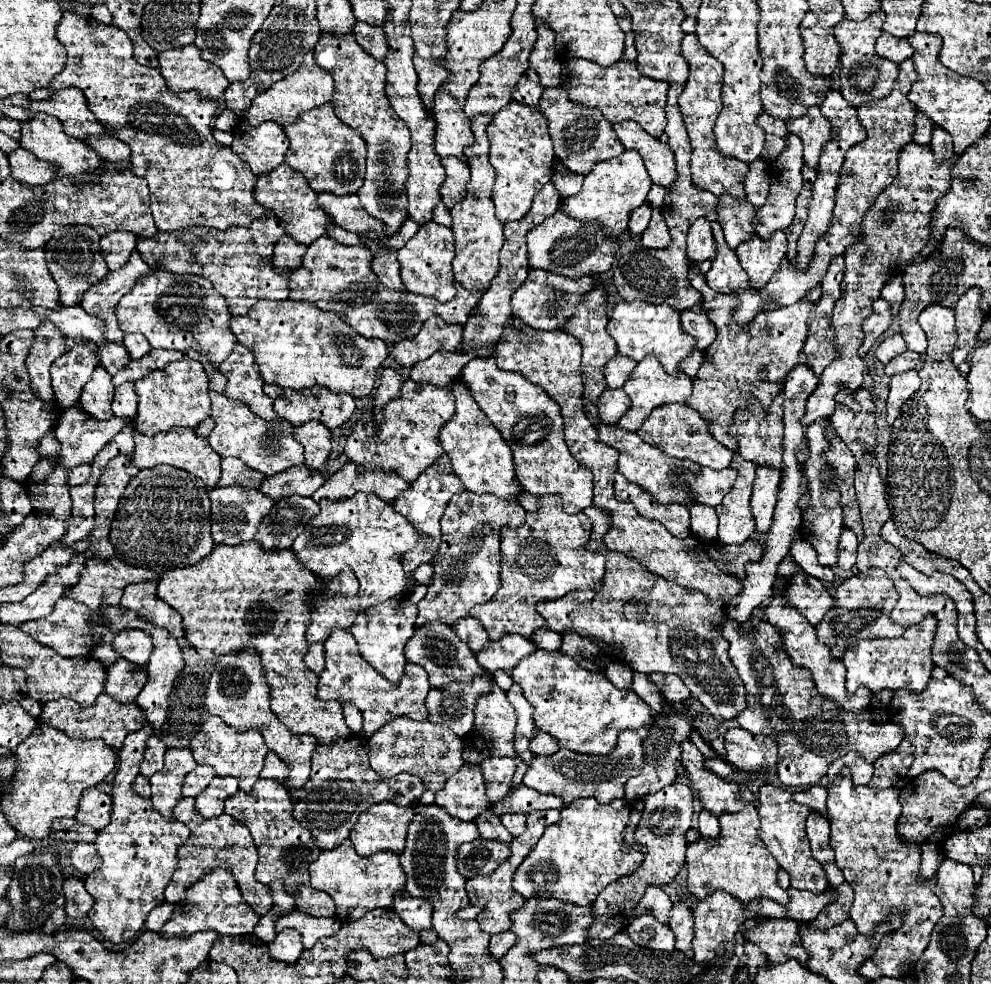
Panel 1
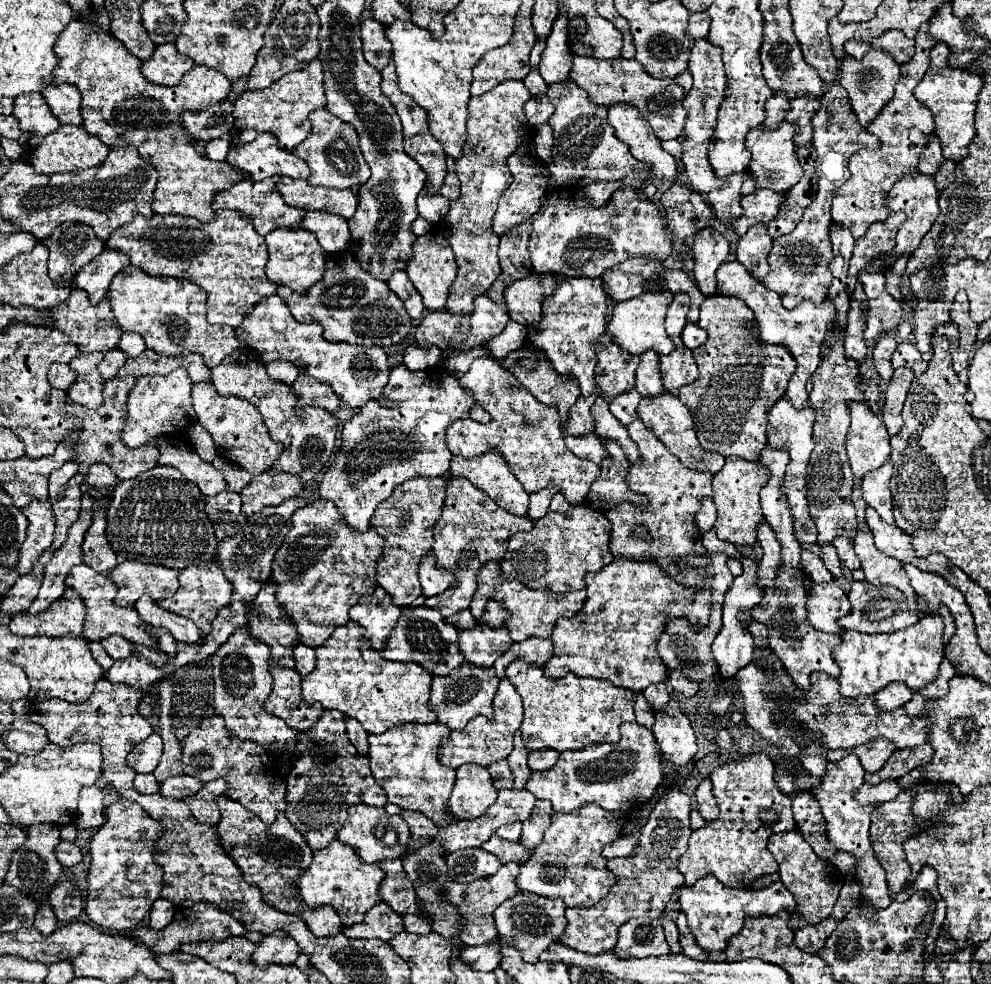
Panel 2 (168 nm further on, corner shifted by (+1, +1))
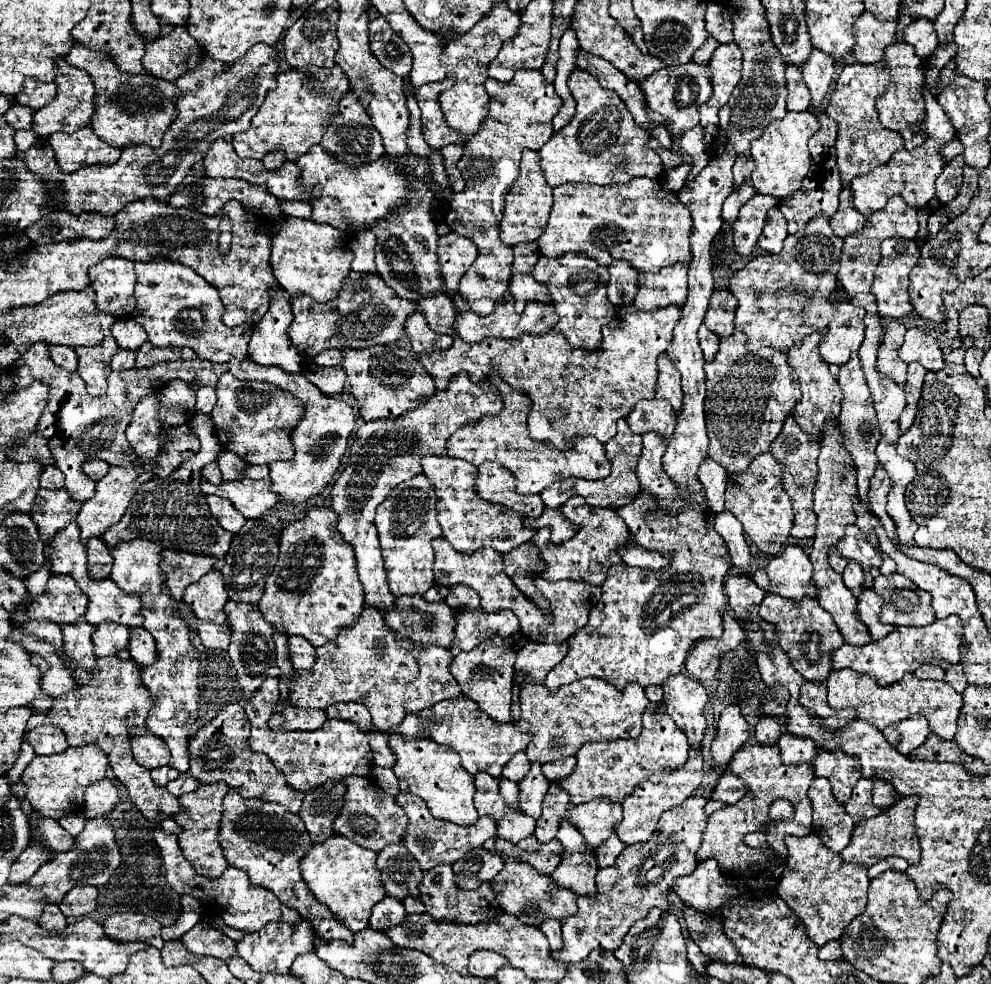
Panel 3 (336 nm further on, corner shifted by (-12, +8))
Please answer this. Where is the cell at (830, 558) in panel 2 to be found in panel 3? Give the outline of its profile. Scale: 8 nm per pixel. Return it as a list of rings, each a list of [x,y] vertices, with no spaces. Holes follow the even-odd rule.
[[[849,561],[847,569],[843,571],[843,583],[853,591],[855,597],[861,595],[861,591],[865,589],[865,585],[863,585],[865,583],[865,575],[863,575],[863,569],[861,569],[859,563]]]

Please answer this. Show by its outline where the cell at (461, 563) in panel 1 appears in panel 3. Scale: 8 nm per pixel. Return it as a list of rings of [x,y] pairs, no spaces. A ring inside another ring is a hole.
[[[425,455],[421,459],[423,475],[431,481],[437,491],[437,519],[443,529],[443,539],[447,539],[459,553],[471,553],[481,547],[491,547],[499,553],[513,551],[525,541],[531,541],[535,529],[523,525],[523,517],[513,511],[505,511],[503,505],[491,505],[483,501],[473,489],[477,479],[477,467],[443,455]]]

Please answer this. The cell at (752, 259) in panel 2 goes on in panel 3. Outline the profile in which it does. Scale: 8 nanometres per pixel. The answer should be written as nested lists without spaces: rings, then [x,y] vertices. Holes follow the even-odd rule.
[[[773,207],[767,215],[763,235],[759,237],[759,247],[767,253],[779,253],[781,247],[783,247],[785,237],[787,237],[787,221],[781,215],[779,207]]]

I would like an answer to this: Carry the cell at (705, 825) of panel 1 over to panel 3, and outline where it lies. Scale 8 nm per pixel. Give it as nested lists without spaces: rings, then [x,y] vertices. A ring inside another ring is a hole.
[[[725,773],[719,779],[719,783],[715,785],[711,797],[717,799],[717,801],[723,801],[727,805],[731,805],[731,803],[737,803],[745,793],[747,793],[747,785],[741,779],[737,779],[735,775]]]

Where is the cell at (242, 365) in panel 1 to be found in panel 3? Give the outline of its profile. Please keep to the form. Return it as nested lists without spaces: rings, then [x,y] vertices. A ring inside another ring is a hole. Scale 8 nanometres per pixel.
[[[231,359],[229,363],[229,371],[237,377],[237,379],[259,379],[259,381],[267,381],[273,383],[277,387],[281,387],[283,391],[293,393],[297,399],[301,399],[305,403],[305,415],[299,421],[299,427],[293,431],[293,445],[295,445],[295,457],[287,463],[273,463],[269,465],[269,479],[271,479],[271,489],[275,495],[279,495],[281,503],[289,503],[289,505],[299,505],[309,501],[315,495],[321,495],[323,489],[333,481],[333,475],[337,473],[339,465],[341,465],[341,457],[347,449],[347,439],[355,427],[355,413],[353,409],[339,399],[327,397],[323,395],[313,383],[309,383],[305,379],[303,373],[299,375],[291,375],[285,373],[279,367],[263,367],[253,363],[251,359],[245,361],[237,361]]]

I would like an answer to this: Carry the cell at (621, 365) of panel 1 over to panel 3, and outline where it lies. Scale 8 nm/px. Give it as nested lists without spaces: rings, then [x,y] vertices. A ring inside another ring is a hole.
[[[663,307],[661,311],[653,313],[619,313],[613,321],[603,327],[603,341],[597,349],[585,347],[571,347],[571,343],[561,337],[557,331],[549,331],[547,335],[523,335],[517,341],[503,341],[503,339],[483,339],[479,343],[467,343],[459,337],[453,339],[453,345],[445,351],[421,353],[419,361],[429,371],[435,381],[437,391],[445,391],[449,387],[449,379],[453,375],[465,371],[473,383],[489,381],[493,369],[497,369],[499,377],[509,383],[513,389],[523,391],[531,399],[529,411],[529,435],[545,445],[555,449],[567,449],[575,443],[575,439],[583,439],[587,435],[597,437],[601,443],[613,439],[617,427],[617,419],[627,417],[633,411],[635,403],[641,399],[655,399],[657,387],[657,357],[667,349],[667,343],[673,339],[673,329],[681,319],[681,307]]]

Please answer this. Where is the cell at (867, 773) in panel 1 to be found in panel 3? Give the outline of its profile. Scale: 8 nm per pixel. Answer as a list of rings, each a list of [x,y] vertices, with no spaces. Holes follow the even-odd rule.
[[[913,715],[897,725],[891,725],[883,731],[885,739],[901,753],[909,755],[913,749],[917,749],[925,739],[929,737],[929,721],[921,715]]]

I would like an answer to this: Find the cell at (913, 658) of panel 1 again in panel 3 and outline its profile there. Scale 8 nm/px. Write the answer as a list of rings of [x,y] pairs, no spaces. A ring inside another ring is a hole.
[[[951,615],[941,621],[937,619],[935,623],[925,625],[925,627],[897,627],[885,639],[863,645],[863,647],[843,645],[841,649],[831,653],[831,667],[833,669],[849,667],[857,673],[873,675],[881,685],[891,685],[891,683],[897,683],[905,673],[915,673],[917,667],[925,663],[939,665],[943,669],[949,669],[951,665],[959,663],[961,639],[963,639],[961,619],[957,615]]]

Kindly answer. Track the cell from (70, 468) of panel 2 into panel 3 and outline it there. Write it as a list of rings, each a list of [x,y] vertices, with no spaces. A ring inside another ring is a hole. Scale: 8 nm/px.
[[[49,465],[49,467],[45,467],[45,471],[41,471],[43,489],[61,489],[63,485],[65,485],[65,475],[55,465]]]

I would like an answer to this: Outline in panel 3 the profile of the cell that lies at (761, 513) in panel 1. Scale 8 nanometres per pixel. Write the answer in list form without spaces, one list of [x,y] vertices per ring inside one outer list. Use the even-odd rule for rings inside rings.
[[[789,545],[781,555],[773,557],[769,565],[757,569],[753,581],[765,591],[799,603],[803,597],[817,599],[817,587],[813,583],[813,567],[805,551],[797,545]]]

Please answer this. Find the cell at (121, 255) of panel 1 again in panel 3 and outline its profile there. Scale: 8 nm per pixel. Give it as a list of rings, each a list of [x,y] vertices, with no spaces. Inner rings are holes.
[[[107,257],[89,269],[89,281],[95,289],[97,309],[117,319],[131,317],[135,309],[133,261],[121,257]]]

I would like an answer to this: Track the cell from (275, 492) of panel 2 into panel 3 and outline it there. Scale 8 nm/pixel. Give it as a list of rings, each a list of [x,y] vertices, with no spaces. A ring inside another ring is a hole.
[[[201,475],[201,491],[205,495],[219,495],[223,499],[229,499],[245,519],[261,517],[279,501],[269,485],[269,479],[253,481],[247,477],[241,481],[225,481],[221,485],[213,485]]]

